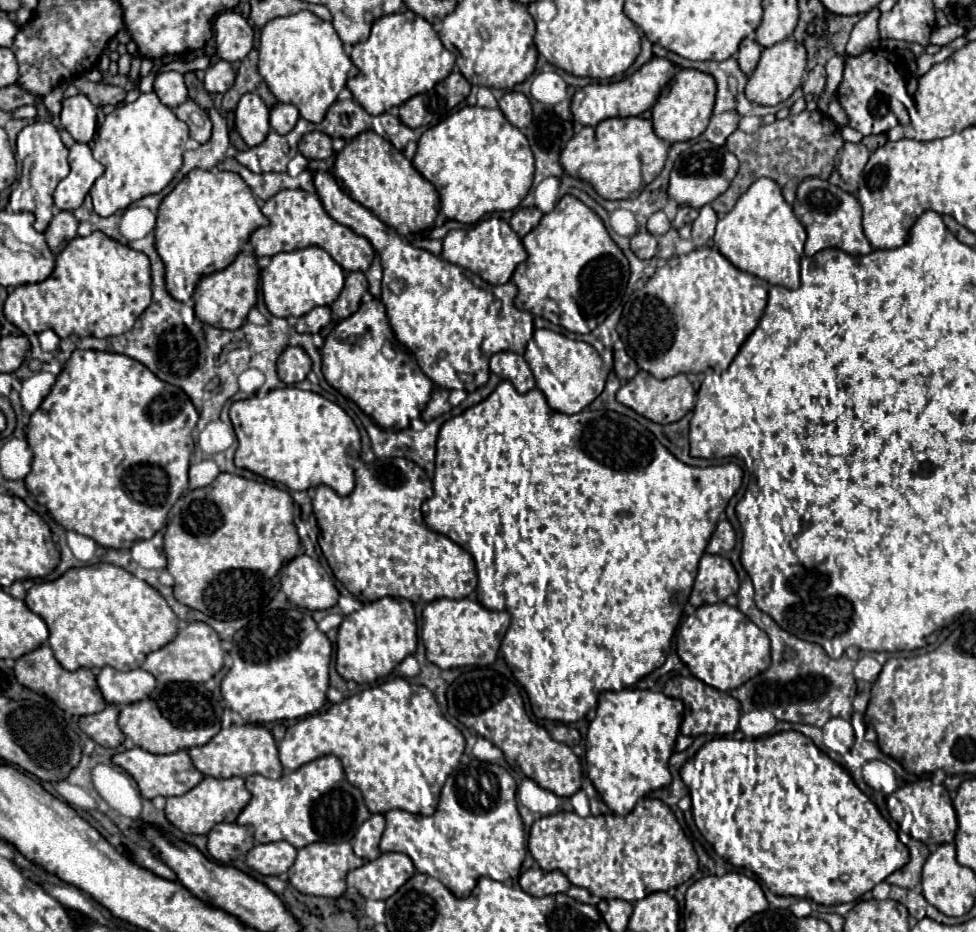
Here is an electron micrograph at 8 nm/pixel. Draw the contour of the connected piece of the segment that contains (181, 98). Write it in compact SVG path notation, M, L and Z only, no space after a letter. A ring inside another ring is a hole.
M173 70L161 72L155 78L155 94L169 108L183 104L187 100L187 88L185 88L185 82L183 82L183 74L173 72Z

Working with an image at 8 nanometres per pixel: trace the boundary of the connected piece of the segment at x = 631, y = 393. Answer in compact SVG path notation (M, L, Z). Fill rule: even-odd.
M639 370L635 374L635 378L631 378L629 382L625 382L619 392L617 392L617 400L629 408L633 408L637 414L657 422L657 424L671 424L681 420L687 412L693 410L695 406L695 390L691 386L691 382L687 380L685 374L677 374L673 378L667 380L657 380L655 376L651 376L649 372Z

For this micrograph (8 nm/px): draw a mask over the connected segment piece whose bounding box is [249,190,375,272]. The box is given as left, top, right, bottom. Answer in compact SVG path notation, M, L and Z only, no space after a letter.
M281 190L279 194L275 194L273 198L269 198L261 212L267 216L269 224L263 228L257 228L249 242L255 250L255 254L261 256L275 256L279 252L291 252L297 248L307 248L307 246L319 246L325 252L329 252L329 256L345 270L345 272L365 272L375 256L375 250L371 246L371 242L363 236L357 236L351 228L337 224L323 208L321 200L317 194L309 194L305 190Z

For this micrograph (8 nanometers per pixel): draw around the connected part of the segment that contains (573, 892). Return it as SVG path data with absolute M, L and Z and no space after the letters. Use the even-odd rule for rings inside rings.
M571 886L571 888L567 890L567 896L575 898L575 900L579 900L579 902L585 902L585 904L595 904L593 896L591 896L591 894L589 894L585 888L577 888L577 886Z

